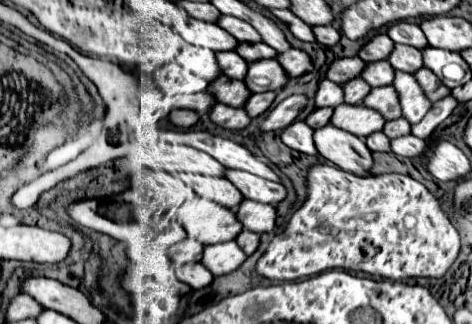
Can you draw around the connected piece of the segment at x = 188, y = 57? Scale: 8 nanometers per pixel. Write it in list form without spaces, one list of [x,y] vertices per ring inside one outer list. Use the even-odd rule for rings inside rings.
[[[189,46],[183,52],[181,62],[183,62],[183,66],[187,66],[187,70],[205,78],[207,82],[215,82],[215,78],[219,78],[223,74],[223,70],[219,68],[219,62],[215,58],[215,52],[207,50],[207,48]]]

